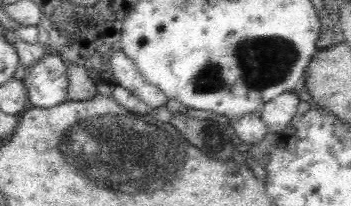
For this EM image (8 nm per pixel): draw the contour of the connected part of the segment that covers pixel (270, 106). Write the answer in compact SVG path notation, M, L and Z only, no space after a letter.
M292 91L284 92L264 104L260 115L269 133L280 133L286 129L291 119L296 116L298 103L303 97L294 94Z

